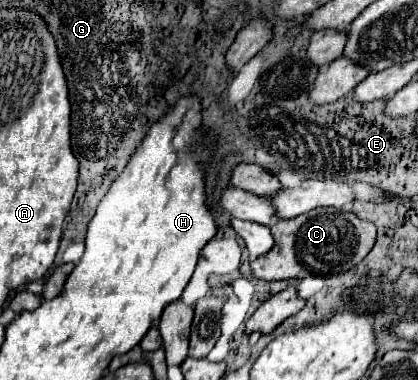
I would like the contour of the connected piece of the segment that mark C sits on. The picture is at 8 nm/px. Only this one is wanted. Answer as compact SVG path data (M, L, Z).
M317 208L291 220L279 220L271 226L275 246L251 260L251 272L261 280L285 280L305 276L333 276L355 268L375 244L375 226L357 218L349 210Z

